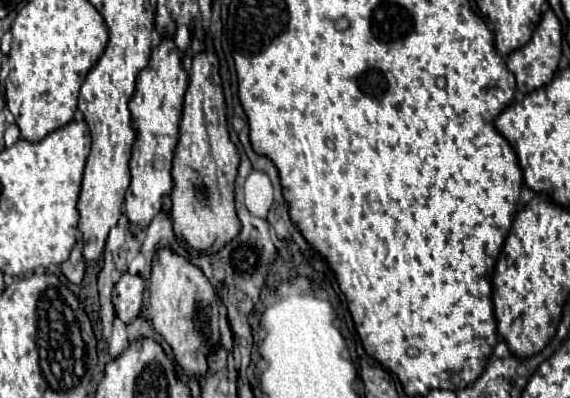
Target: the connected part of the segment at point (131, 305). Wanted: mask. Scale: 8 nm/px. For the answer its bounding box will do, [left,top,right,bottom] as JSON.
[112,274,146,324]

